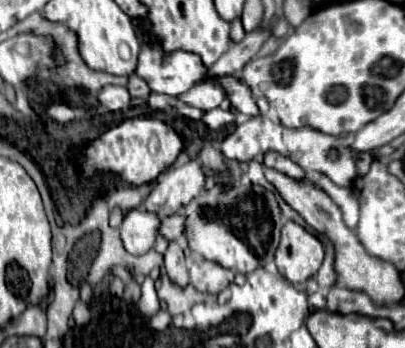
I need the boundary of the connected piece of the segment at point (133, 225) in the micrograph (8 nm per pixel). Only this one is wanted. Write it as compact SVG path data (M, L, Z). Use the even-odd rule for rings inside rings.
M141 208L127 212L121 224L121 238L123 238L125 250L135 256L149 252L155 246L159 226L161 226L161 220L157 218L157 214L145 214L145 210Z

